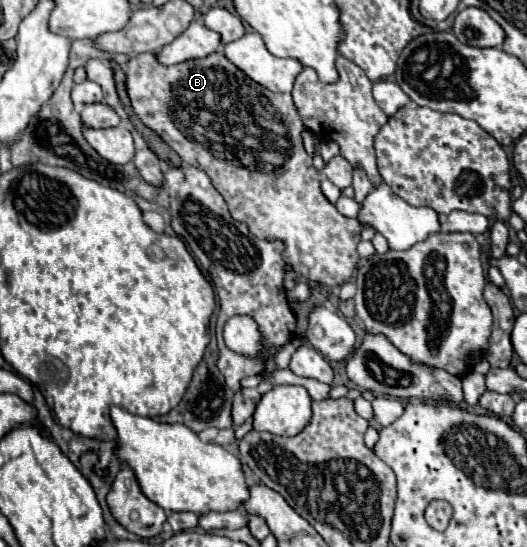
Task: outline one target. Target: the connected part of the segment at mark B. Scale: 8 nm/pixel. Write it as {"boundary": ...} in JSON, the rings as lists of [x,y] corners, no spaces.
{"boundary":[[[145,52],[127,62],[127,94],[133,110],[145,126],[155,130],[185,164],[201,168],[209,174],[235,220],[247,224],[249,232],[257,238],[281,240],[285,244],[283,260],[291,264],[299,276],[329,288],[351,280],[353,270],[361,260],[357,244],[361,240],[363,226],[357,218],[339,214],[337,208],[323,196],[319,170],[313,166],[313,158],[303,146],[301,132],[305,130],[305,124],[289,92],[281,94],[259,86],[221,52],[213,52],[205,60],[187,60],[177,66],[163,66],[153,52]]]}

